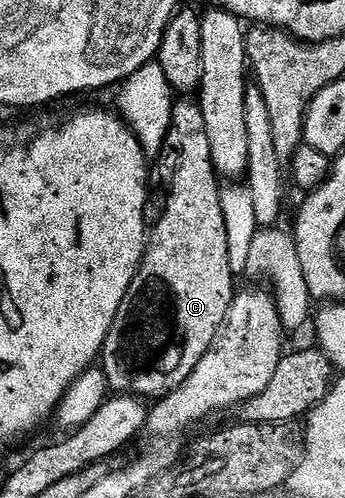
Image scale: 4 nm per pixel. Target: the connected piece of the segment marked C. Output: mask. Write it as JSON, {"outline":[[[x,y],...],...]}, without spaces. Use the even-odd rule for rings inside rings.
{"outline":[[[174,99],[164,151],[177,152],[169,164],[169,197],[165,200],[165,213],[148,233],[145,256],[123,298],[99,357],[105,380],[114,393],[142,398],[167,396],[184,383],[213,347],[235,295],[235,275],[228,261],[227,225],[221,205],[223,184],[211,158],[207,122],[203,122],[203,110],[196,99]]]}

